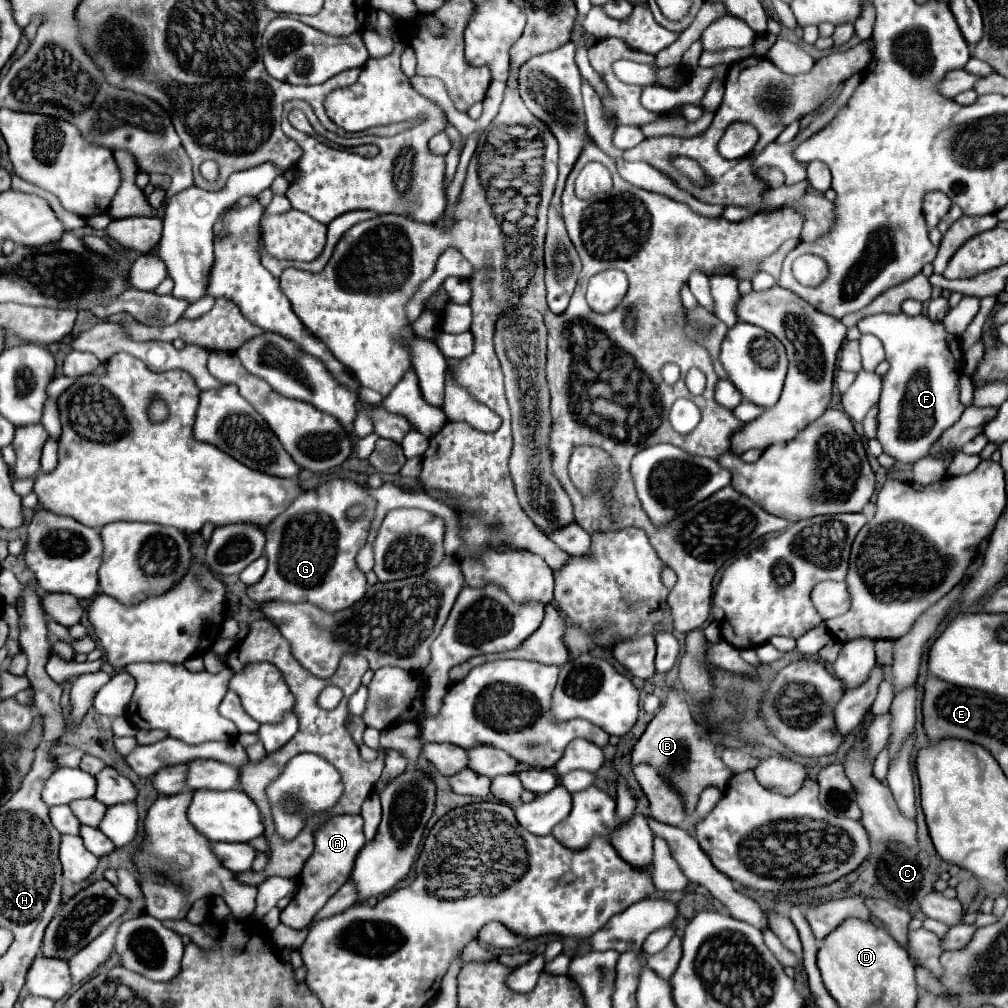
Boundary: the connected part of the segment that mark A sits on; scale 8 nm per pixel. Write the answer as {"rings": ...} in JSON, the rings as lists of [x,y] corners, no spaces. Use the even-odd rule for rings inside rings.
{"rings":[[[338,815],[326,821],[316,831],[316,849],[310,855],[310,859],[304,863],[304,869],[300,873],[300,893],[294,897],[294,901],[282,909],[280,921],[292,929],[306,929],[314,915],[326,905],[326,901],[350,879],[350,873],[354,869],[356,855],[364,847],[366,839],[362,833],[362,817],[360,815]]]}

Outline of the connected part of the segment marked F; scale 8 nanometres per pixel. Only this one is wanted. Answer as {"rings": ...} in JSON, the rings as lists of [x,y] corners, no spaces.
{"rings":[[[904,313],[864,317],[858,323],[858,329],[860,333],[876,335],[882,341],[886,361],[890,363],[888,373],[882,377],[876,439],[886,455],[900,463],[916,463],[916,459],[922,459],[932,443],[952,427],[964,411],[964,405],[958,399],[963,361],[960,339],[946,333],[942,323],[932,323],[924,315],[908,317]]]}

